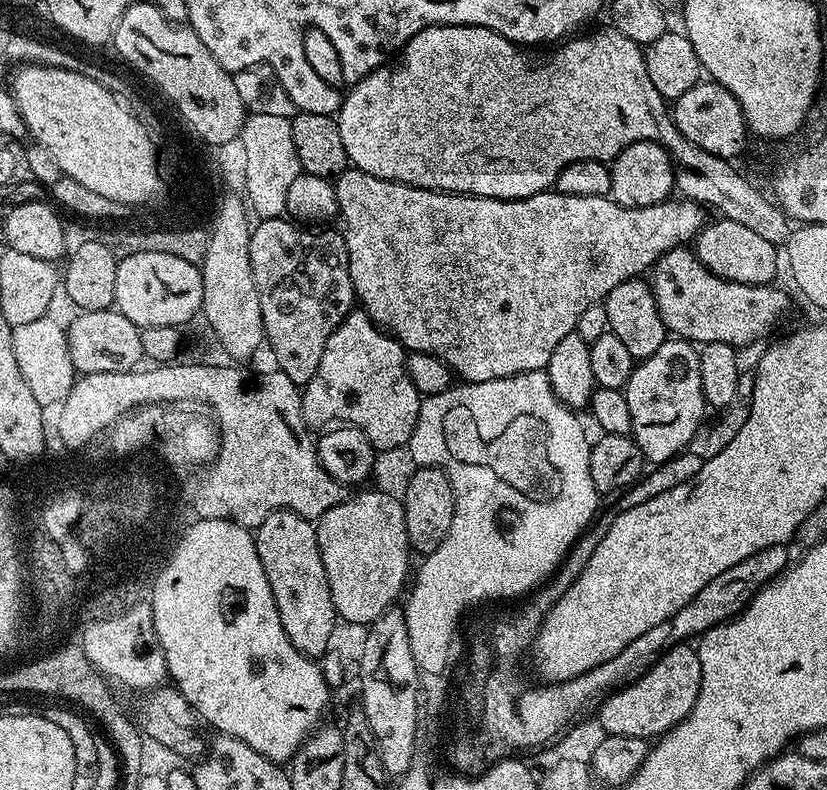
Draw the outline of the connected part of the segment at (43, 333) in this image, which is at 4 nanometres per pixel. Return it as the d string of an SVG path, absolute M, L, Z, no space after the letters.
M49 314L42 318L34 318L34 322L26 322L26 326L18 326L12 330L14 358L18 358L18 370L22 370L22 378L26 378L34 398L38 398L41 406L59 405L68 397L78 379L68 350L65 325L60 325L54 316Z

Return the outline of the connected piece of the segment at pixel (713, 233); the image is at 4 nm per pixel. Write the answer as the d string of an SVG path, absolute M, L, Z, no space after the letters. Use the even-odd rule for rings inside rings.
M716 218L713 224L712 221L705 223L703 230L696 235L694 251L714 275L739 284L772 284L780 262L782 264L777 245L761 238L755 230L723 218Z

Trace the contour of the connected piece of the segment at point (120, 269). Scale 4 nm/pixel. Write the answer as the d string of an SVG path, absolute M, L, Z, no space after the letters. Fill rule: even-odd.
M139 252L116 262L114 278L115 311L121 312L143 330L154 326L180 328L192 315L201 311L204 283L197 265L173 254Z

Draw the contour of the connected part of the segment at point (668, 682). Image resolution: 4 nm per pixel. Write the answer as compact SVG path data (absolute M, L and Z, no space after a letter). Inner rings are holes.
M684 642L677 643L644 675L605 696L598 709L600 724L605 728L603 731L610 736L659 738L690 715L701 682L702 666L696 648Z

